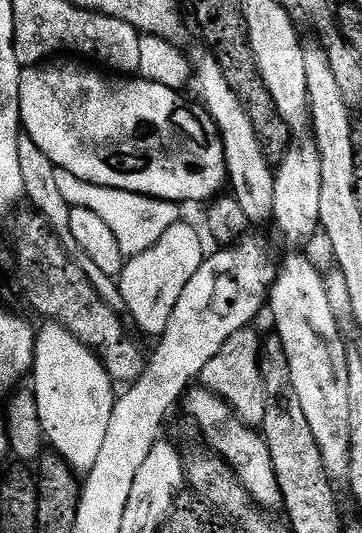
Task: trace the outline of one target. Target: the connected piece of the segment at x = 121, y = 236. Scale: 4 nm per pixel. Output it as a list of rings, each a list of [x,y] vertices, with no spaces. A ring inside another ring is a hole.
[[[57,167],[52,171],[52,176],[56,178],[56,187],[60,190],[60,195],[64,195],[64,199],[70,206],[79,205],[90,208],[100,219],[104,220],[116,237],[119,251],[126,257],[134,257],[140,251],[152,247],[152,243],[156,243],[156,239],[160,239],[162,232],[172,222],[179,220],[178,209],[180,209],[180,205],[177,201],[165,201],[159,197],[149,197],[143,193],[93,185]]]

